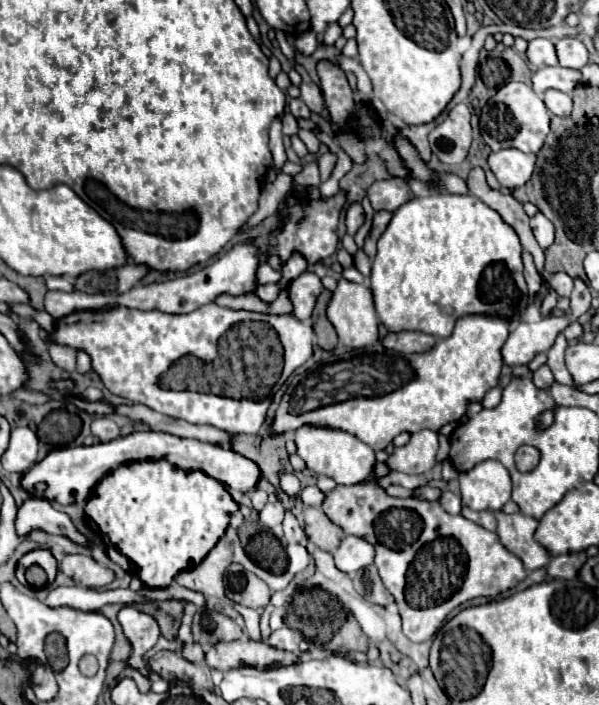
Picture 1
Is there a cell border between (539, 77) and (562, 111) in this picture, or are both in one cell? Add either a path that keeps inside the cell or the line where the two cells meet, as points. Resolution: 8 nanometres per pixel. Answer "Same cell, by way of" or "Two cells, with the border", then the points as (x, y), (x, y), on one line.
Two cells, with the border (545, 91), (548, 91), (549, 89), (556, 89), (557, 91), (562, 91), (563, 93), (568, 93), (571, 95)

